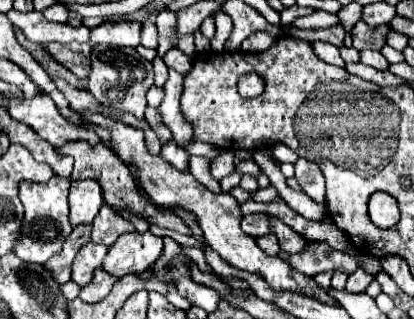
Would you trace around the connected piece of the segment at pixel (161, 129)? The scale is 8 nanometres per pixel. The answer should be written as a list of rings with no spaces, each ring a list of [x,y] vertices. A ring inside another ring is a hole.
[[[146,108],[146,116],[144,116],[146,120],[148,120],[148,124],[150,124],[150,128],[158,134],[158,138],[160,138],[160,142],[162,144],[166,144],[166,142],[170,142],[170,140],[174,140],[172,138],[172,132],[170,132],[170,128],[162,122],[162,118],[160,118],[160,114],[158,114],[158,110],[156,108]]]

